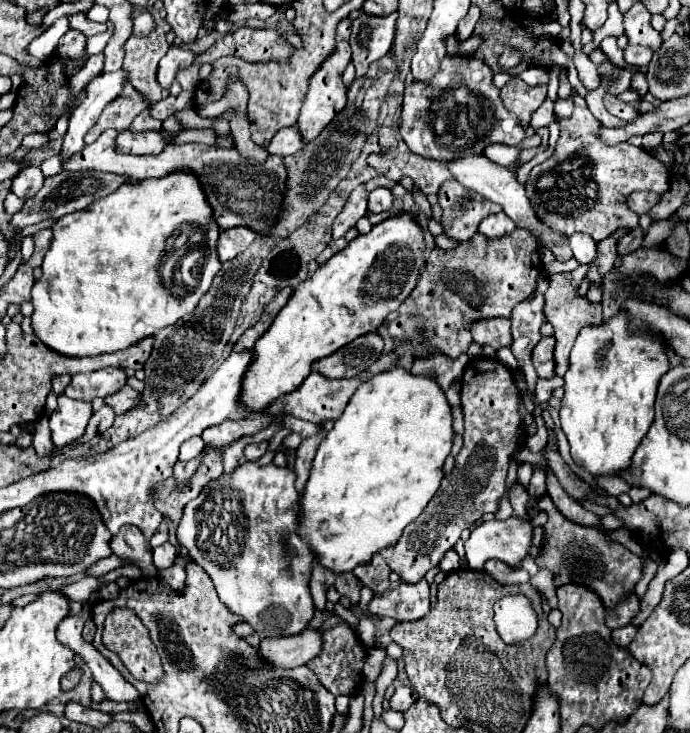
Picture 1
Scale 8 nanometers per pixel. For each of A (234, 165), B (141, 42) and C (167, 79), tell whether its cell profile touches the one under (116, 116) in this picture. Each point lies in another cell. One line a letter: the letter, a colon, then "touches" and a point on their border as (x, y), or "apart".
A: touches (101, 133)
B: touches (139, 91)
C: apart

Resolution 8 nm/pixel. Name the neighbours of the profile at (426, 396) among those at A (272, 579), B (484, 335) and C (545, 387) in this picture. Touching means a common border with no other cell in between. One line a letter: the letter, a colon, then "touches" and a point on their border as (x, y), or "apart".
A: touches (296, 529)
B: apart
C: apart

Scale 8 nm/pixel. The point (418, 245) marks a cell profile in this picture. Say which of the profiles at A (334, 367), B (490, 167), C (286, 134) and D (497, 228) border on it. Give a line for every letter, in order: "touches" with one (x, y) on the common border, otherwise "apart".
A: touches (342, 347)
B: apart
C: apart
D: apart

